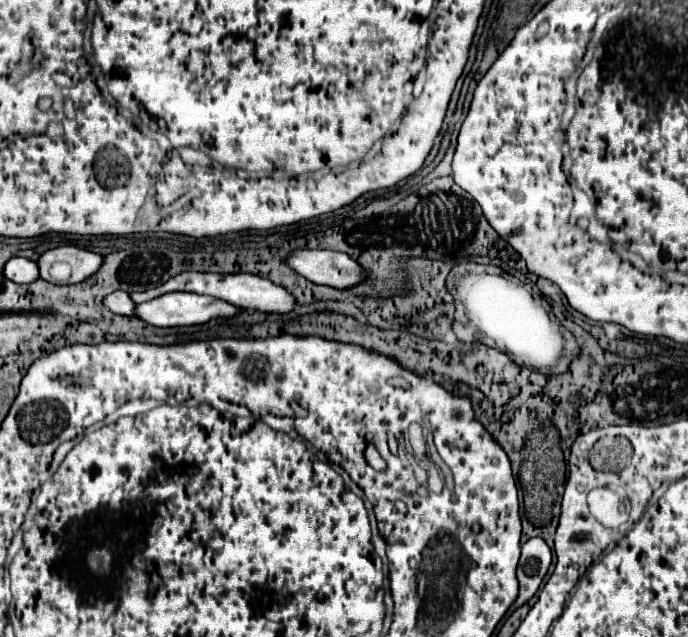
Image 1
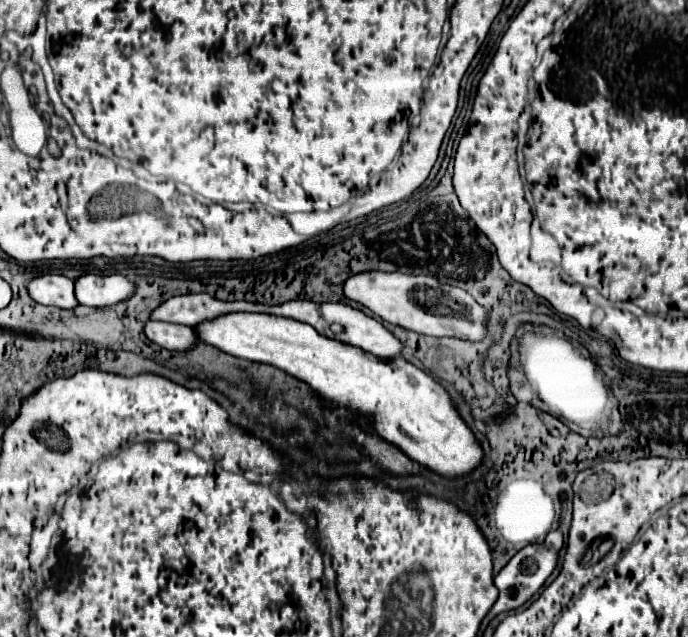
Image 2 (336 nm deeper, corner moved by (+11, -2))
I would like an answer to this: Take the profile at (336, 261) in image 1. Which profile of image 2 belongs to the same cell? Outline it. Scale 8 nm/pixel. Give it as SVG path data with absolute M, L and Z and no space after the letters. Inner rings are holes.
M366 270L344 280L344 296L358 302L384 322L402 326L428 336L454 336L462 340L480 340L484 336L486 314L464 290L438 282L432 276L412 276L400 272Z

